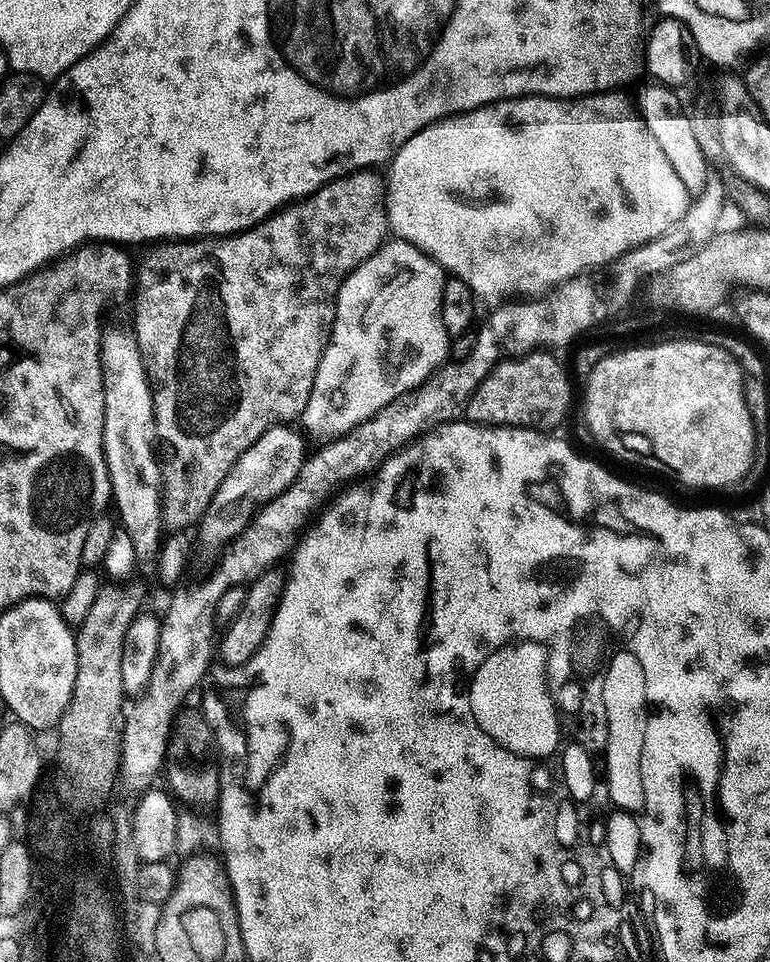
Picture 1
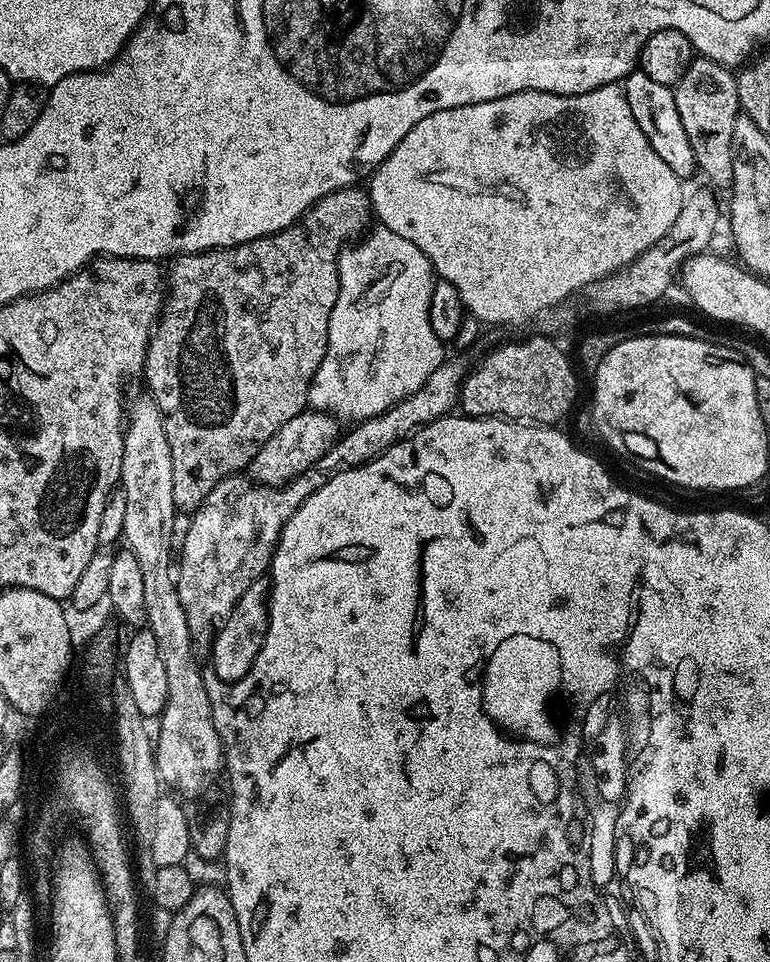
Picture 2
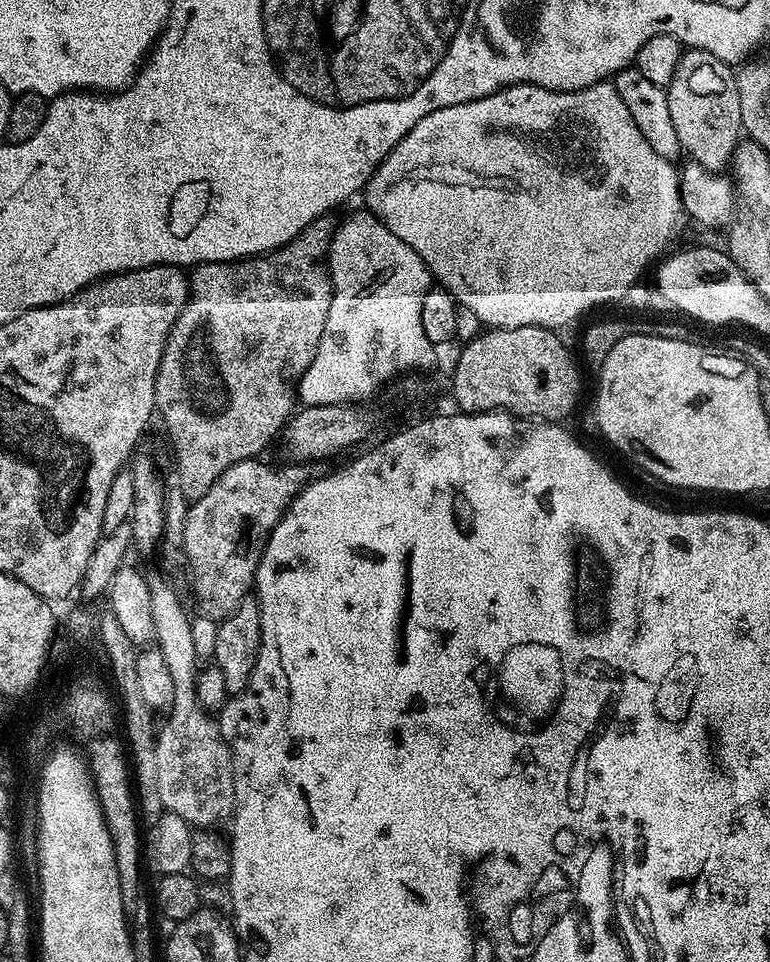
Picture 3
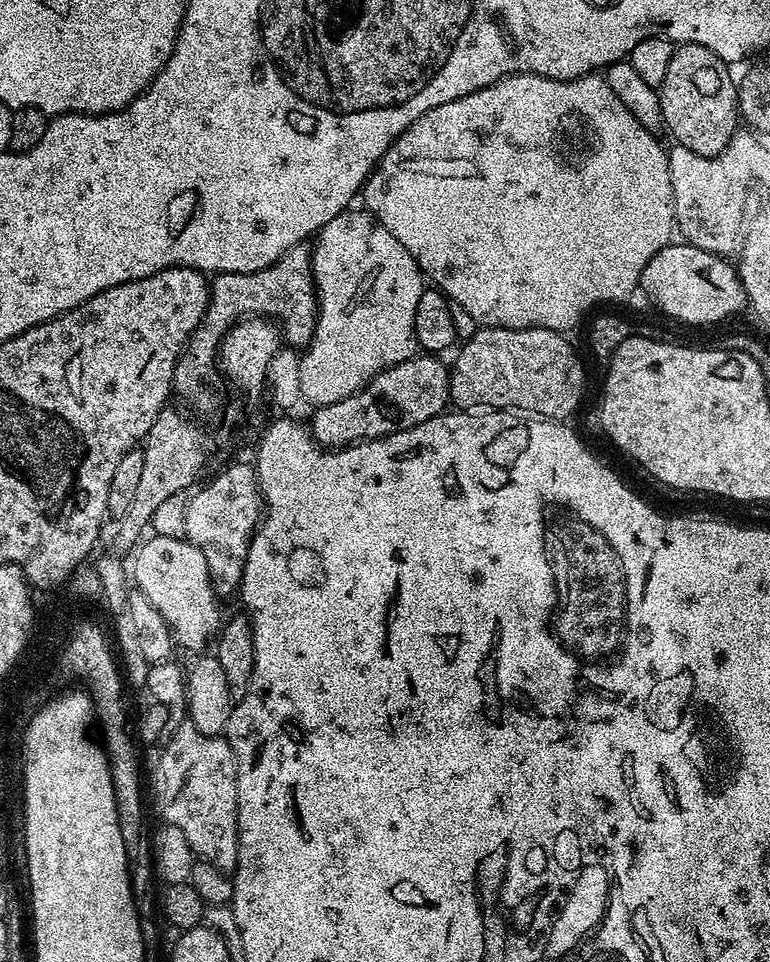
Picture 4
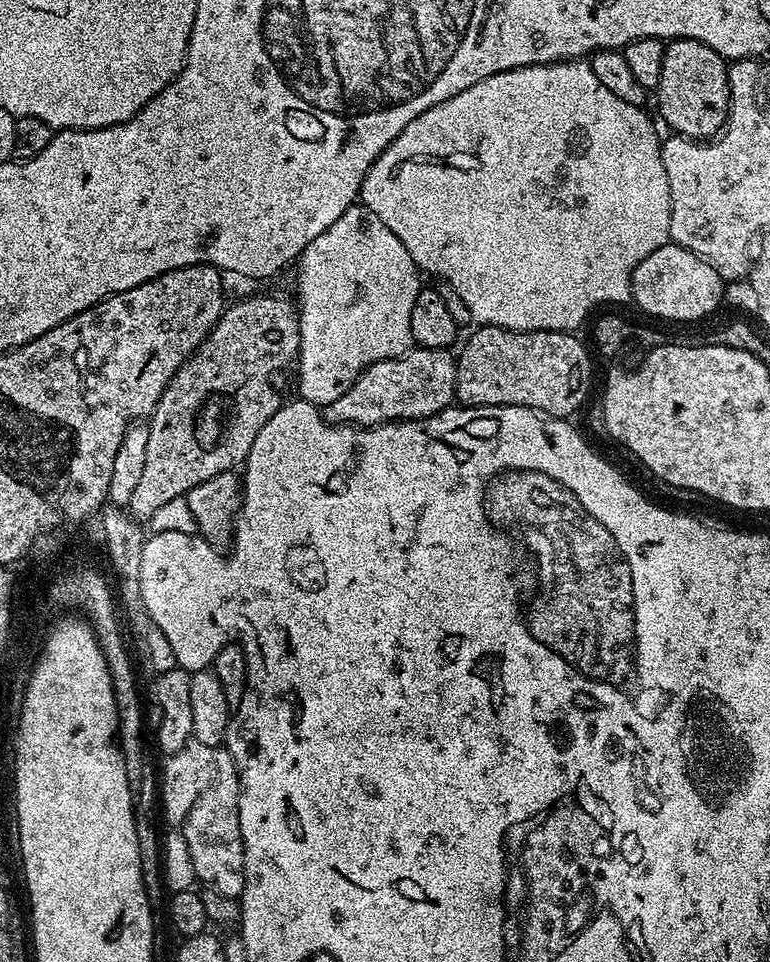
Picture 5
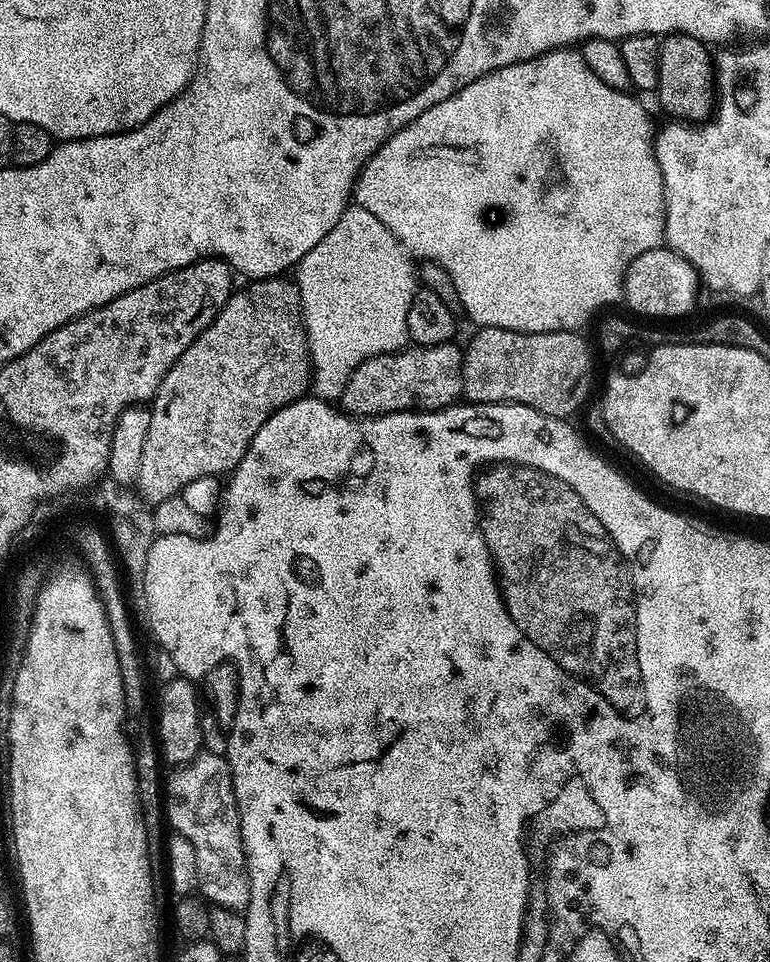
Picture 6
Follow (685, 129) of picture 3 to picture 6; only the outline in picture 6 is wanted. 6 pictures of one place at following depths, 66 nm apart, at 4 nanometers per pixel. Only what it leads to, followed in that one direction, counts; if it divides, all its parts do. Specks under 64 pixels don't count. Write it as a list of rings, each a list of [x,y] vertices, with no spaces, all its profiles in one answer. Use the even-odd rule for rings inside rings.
[[[672,32],[660,40],[660,53],[658,54],[658,86],[656,87],[660,104],[669,112],[669,117],[680,122],[704,122],[711,117],[714,111],[716,98],[716,73],[714,71],[714,56],[709,45],[703,40],[694,38],[690,34]]]

